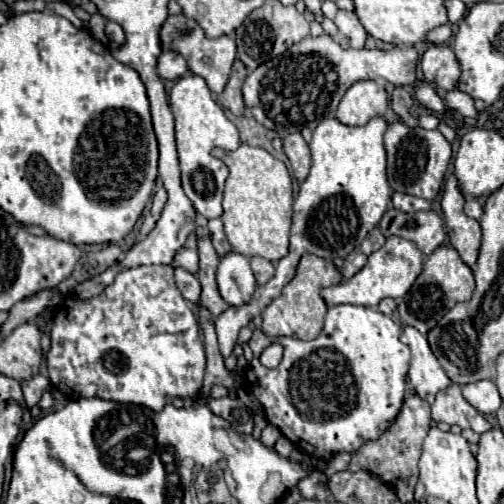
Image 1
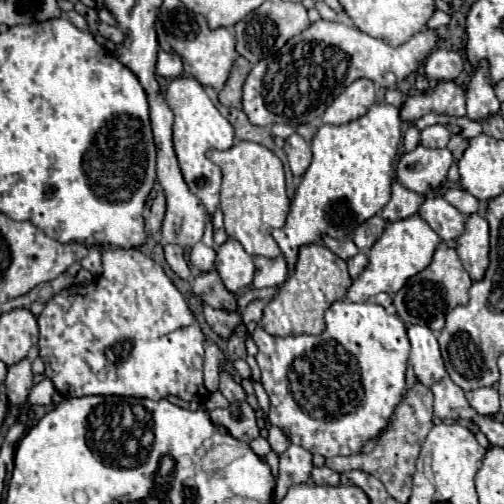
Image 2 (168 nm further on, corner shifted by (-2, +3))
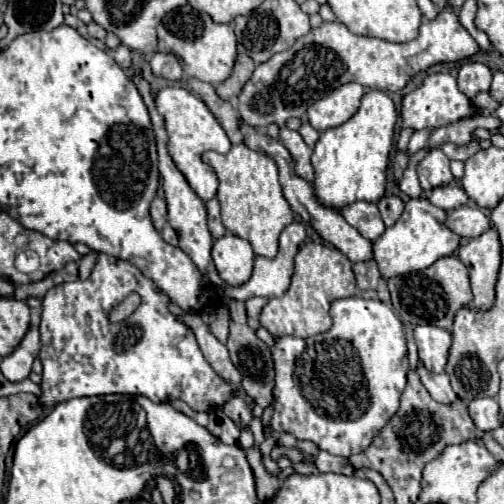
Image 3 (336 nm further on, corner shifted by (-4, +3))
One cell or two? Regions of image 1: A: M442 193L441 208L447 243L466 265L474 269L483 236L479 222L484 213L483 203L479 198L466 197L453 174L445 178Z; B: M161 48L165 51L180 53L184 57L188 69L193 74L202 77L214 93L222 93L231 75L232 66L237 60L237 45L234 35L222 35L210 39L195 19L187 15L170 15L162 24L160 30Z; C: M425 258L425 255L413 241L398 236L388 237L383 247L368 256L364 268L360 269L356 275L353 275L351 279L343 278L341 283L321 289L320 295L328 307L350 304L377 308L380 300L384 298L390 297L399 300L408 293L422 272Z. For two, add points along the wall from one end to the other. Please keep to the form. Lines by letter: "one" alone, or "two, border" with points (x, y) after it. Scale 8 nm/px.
A: two, border (466, 197), (462, 210), (471, 218), (478, 220)
B: one
C: one

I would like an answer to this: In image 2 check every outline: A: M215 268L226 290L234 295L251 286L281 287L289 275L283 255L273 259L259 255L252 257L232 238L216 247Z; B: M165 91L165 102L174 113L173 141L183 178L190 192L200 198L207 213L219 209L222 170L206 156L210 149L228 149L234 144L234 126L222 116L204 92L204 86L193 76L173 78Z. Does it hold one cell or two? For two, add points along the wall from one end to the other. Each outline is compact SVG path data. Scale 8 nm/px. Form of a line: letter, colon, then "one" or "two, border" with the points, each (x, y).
A: two, border (253, 257), (254, 274), (252, 285)
B: one

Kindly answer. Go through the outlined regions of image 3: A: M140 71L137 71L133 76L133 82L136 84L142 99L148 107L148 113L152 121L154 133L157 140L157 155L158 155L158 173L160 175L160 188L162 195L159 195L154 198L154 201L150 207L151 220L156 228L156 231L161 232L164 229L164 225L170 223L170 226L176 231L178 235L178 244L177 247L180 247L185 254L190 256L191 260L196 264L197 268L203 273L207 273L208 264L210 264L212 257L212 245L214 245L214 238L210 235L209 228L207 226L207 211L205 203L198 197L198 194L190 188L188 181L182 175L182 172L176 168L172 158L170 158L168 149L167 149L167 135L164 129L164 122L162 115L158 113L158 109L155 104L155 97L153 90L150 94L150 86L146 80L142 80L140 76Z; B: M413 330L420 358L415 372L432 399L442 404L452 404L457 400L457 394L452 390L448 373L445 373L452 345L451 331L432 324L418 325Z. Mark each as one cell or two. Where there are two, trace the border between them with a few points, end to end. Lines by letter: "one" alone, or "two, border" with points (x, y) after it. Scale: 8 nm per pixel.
A: two, border (163, 195), (166, 205), (167, 222)
B: two, border (419, 361), (428, 370), (444, 373)

